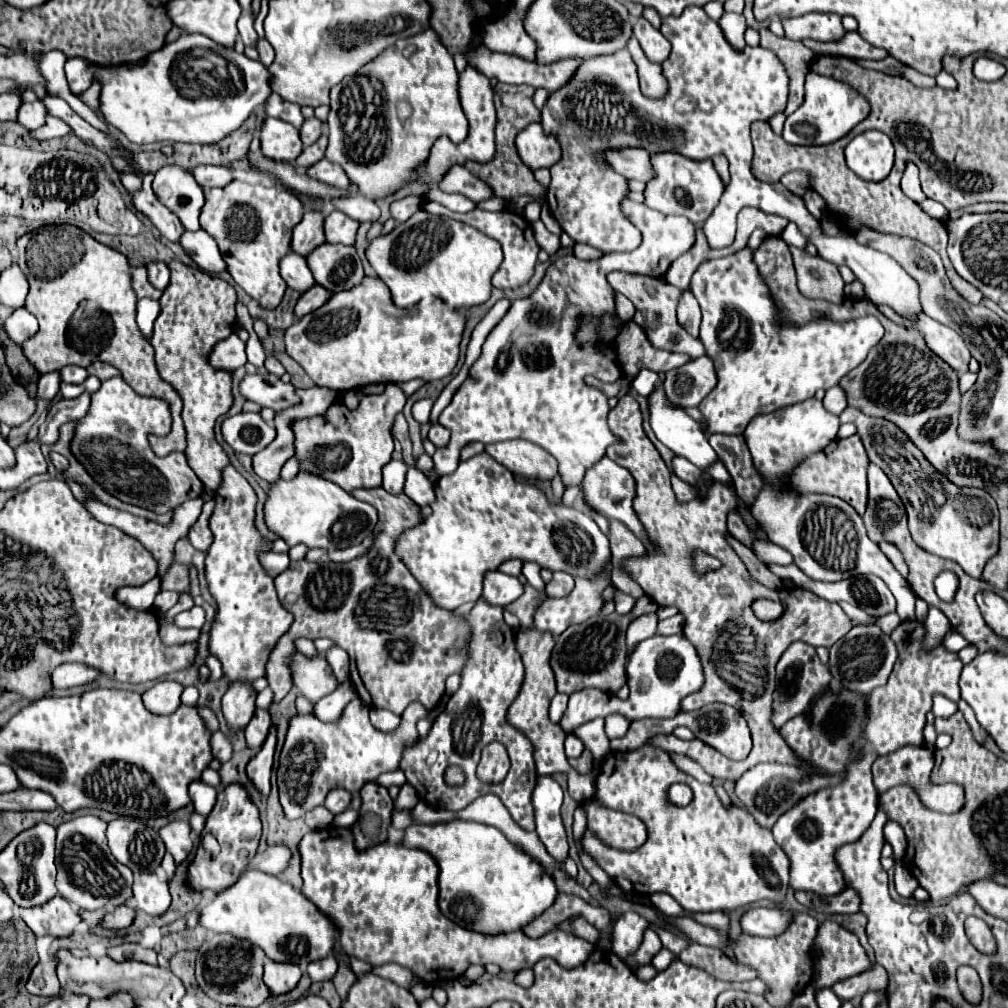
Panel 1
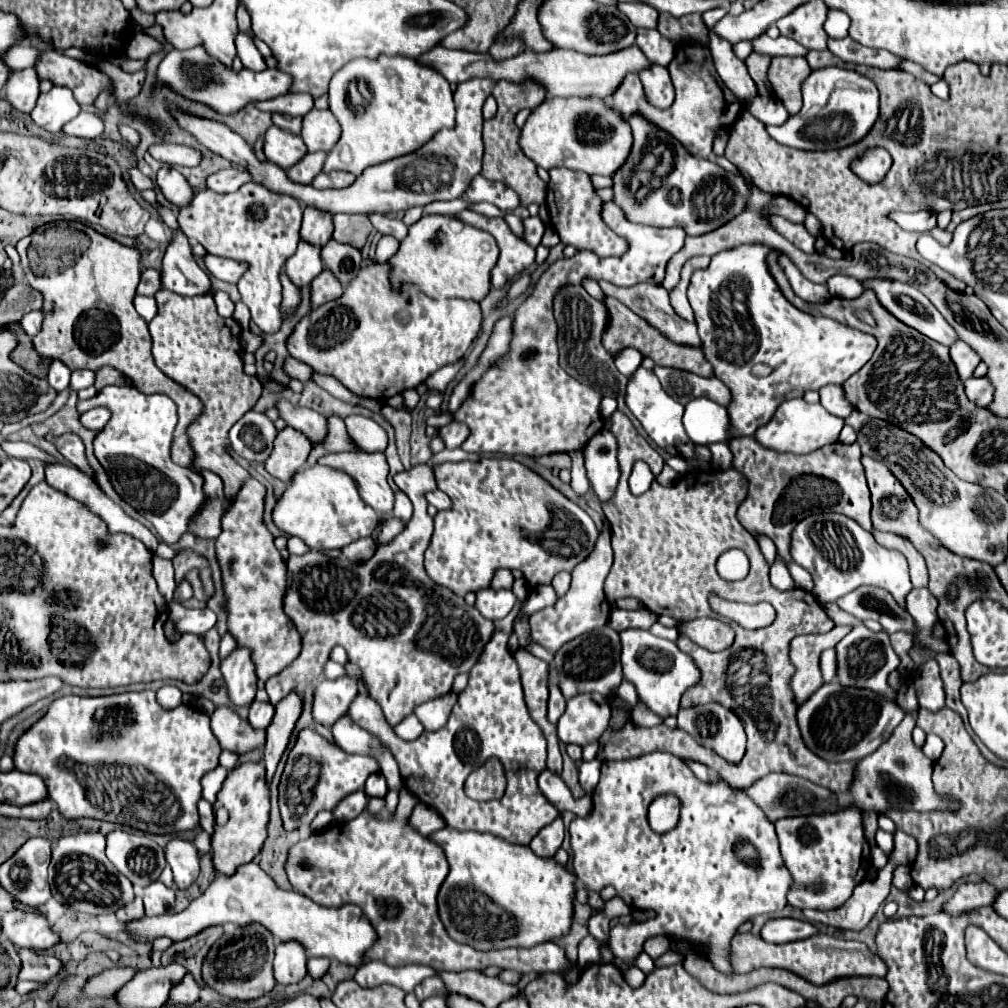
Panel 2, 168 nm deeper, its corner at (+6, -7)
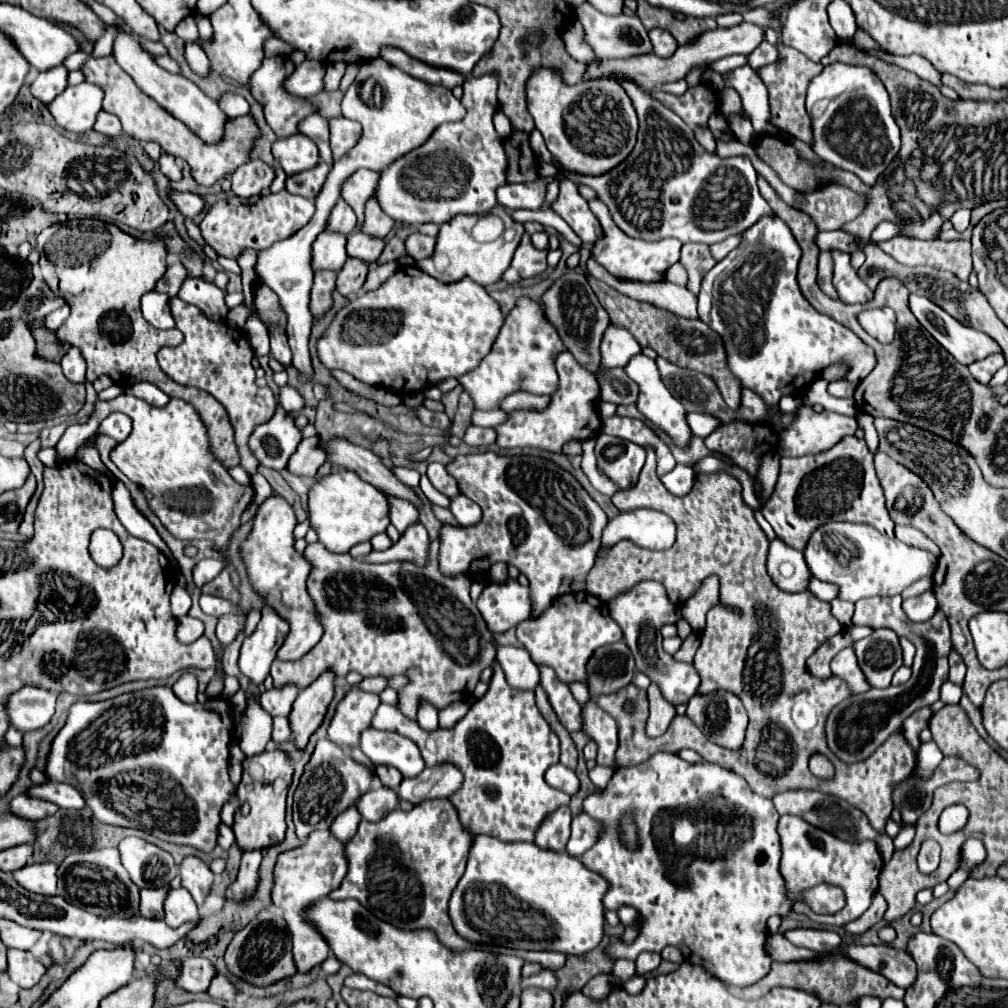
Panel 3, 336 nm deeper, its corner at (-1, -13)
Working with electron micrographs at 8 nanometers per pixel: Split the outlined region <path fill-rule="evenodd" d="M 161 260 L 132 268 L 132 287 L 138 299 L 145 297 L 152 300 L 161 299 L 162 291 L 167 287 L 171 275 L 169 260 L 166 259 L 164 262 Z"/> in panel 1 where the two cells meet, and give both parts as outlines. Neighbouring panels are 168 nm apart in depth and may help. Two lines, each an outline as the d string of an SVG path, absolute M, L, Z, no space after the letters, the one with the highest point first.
M166 259L164 262L161 262L161 260L150 261L146 265L148 279L151 281L152 286L163 291L170 281L171 269L168 266L169 260Z
M147 265L132 268L132 287L138 299L145 297L152 298L152 300L161 299L162 291L152 286L148 279Z

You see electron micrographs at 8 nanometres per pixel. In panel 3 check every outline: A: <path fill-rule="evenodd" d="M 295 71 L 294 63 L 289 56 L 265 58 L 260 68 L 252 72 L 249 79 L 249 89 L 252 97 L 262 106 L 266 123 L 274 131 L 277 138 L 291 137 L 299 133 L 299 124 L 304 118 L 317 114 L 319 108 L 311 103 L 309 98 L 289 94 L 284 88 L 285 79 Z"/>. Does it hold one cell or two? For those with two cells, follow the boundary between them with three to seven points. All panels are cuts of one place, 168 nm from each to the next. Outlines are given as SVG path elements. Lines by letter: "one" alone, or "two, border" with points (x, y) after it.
A: one

